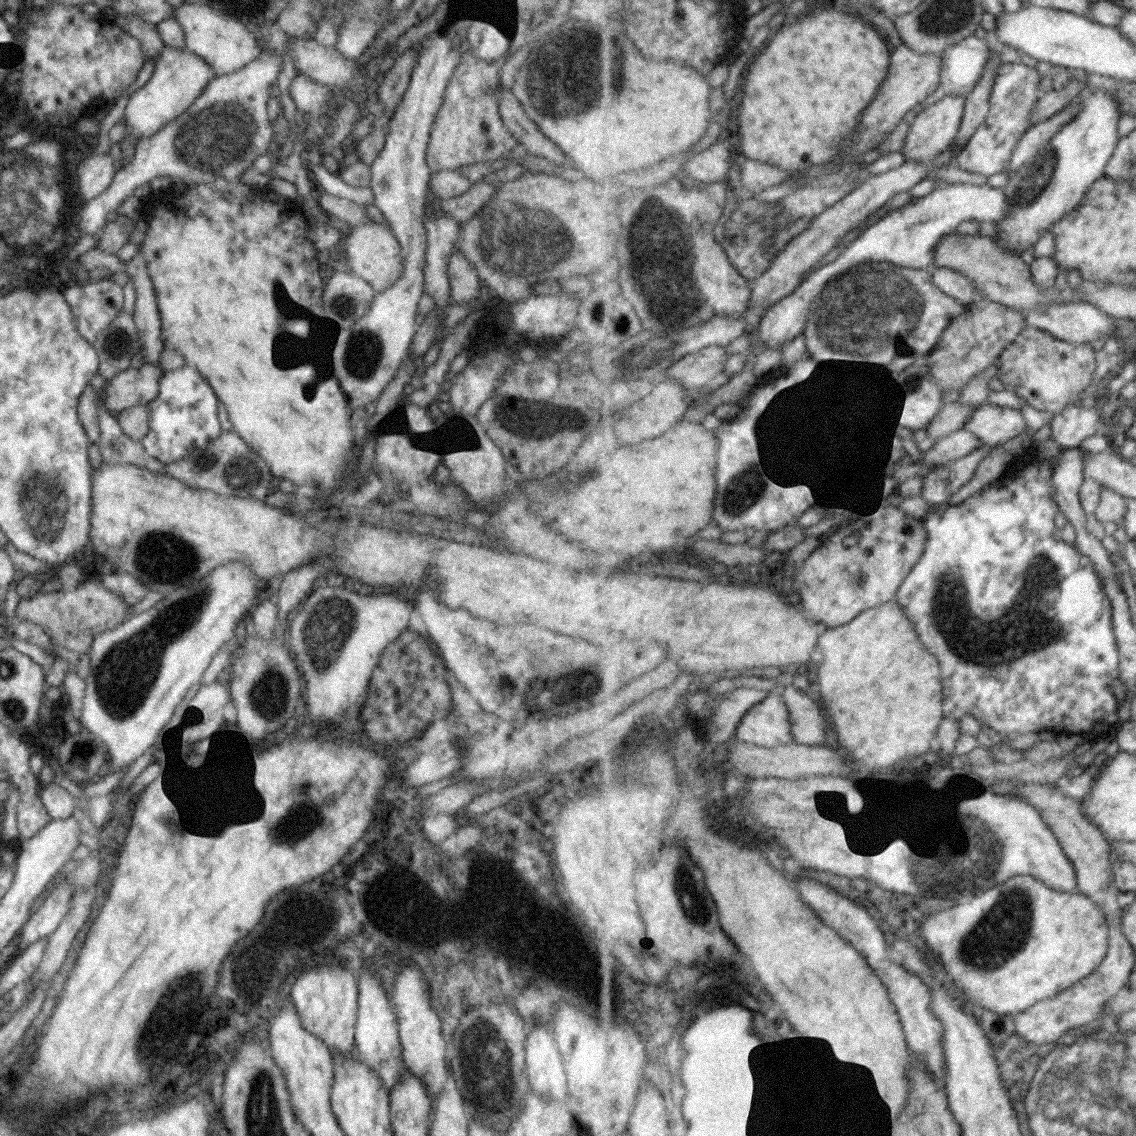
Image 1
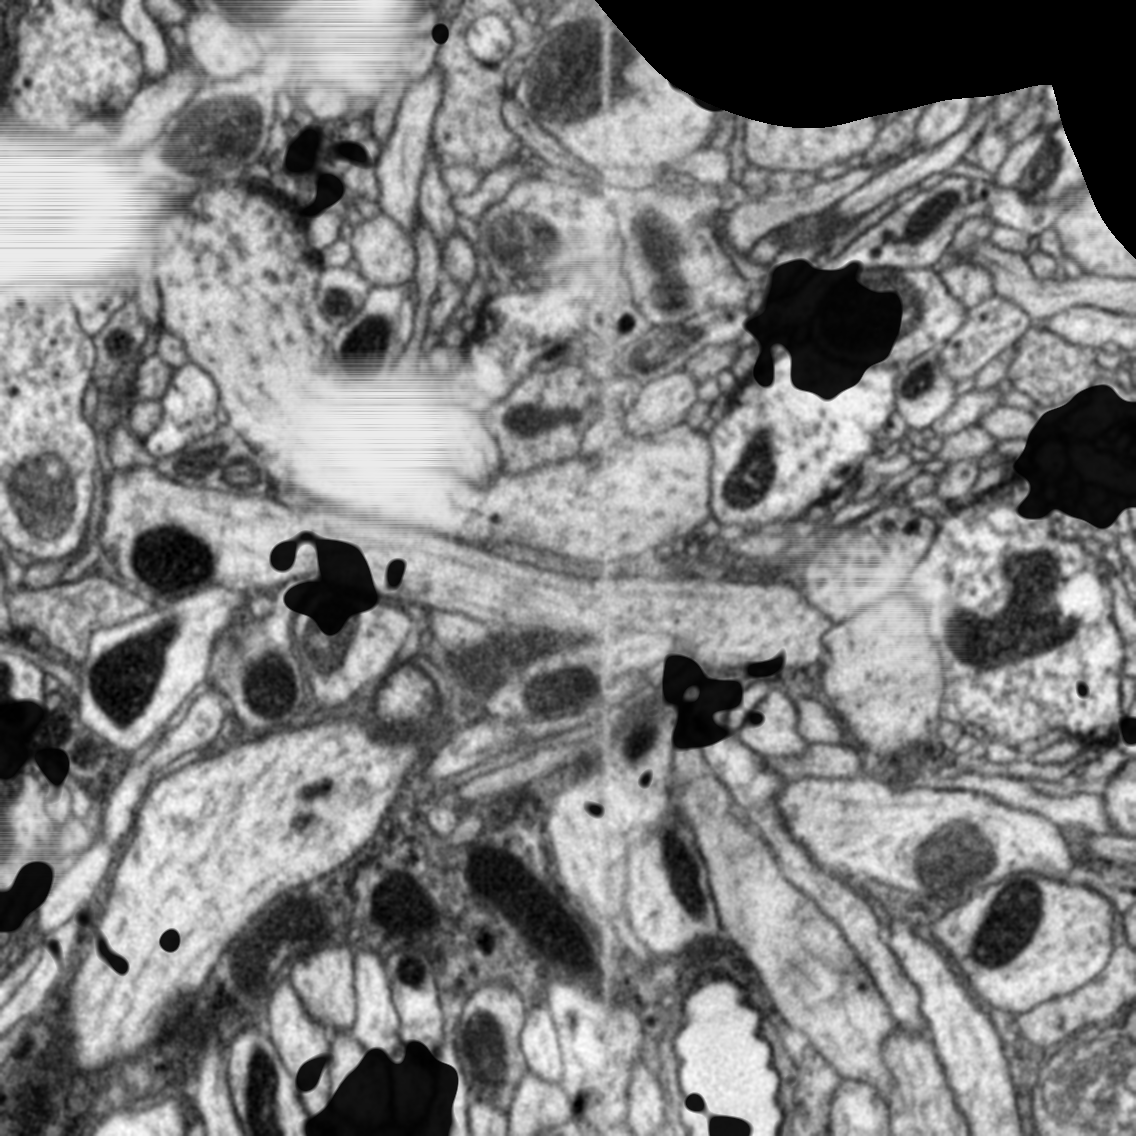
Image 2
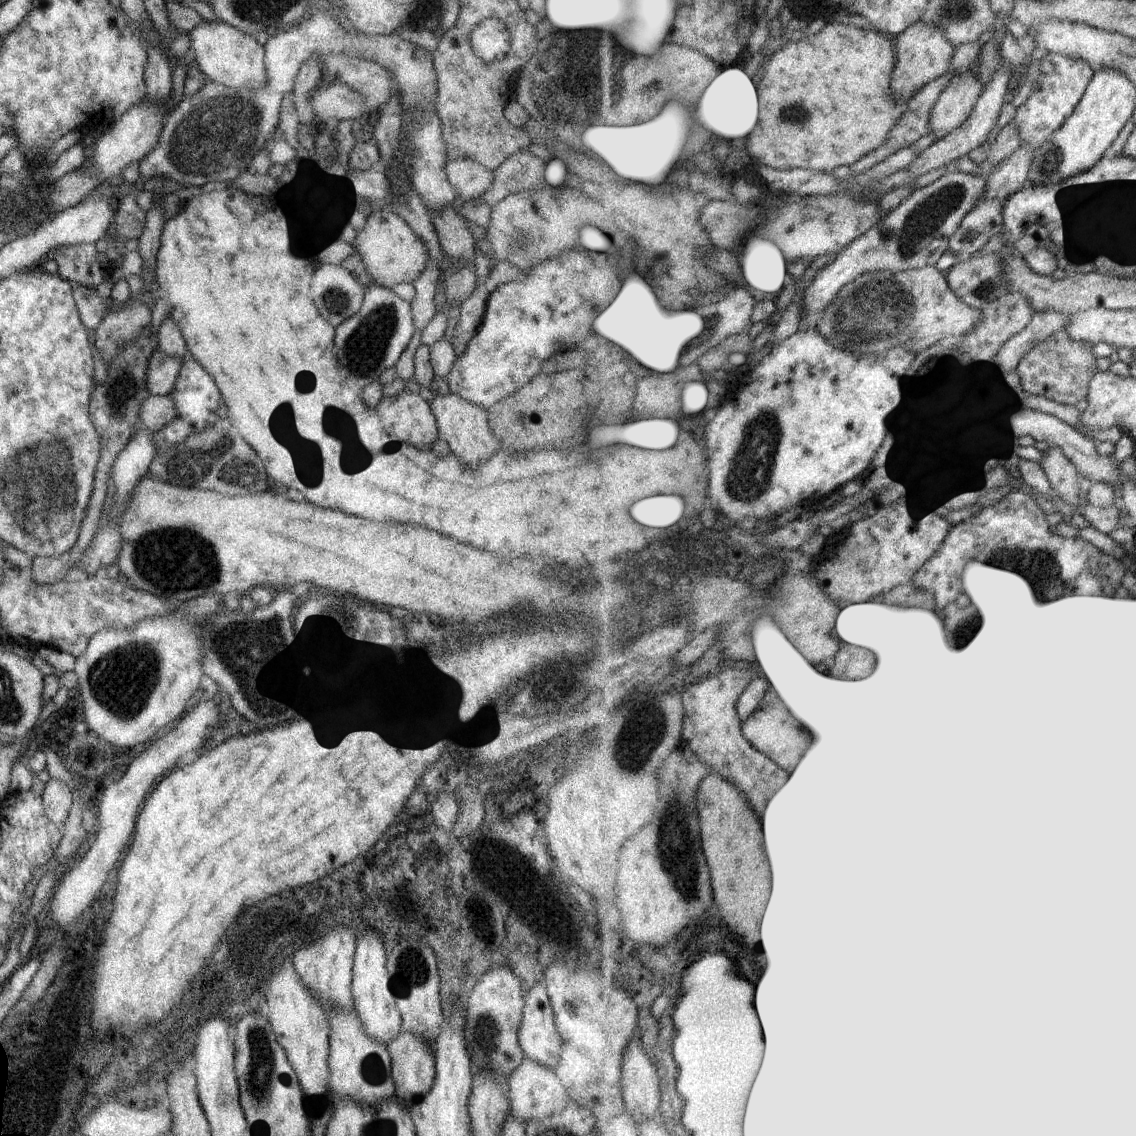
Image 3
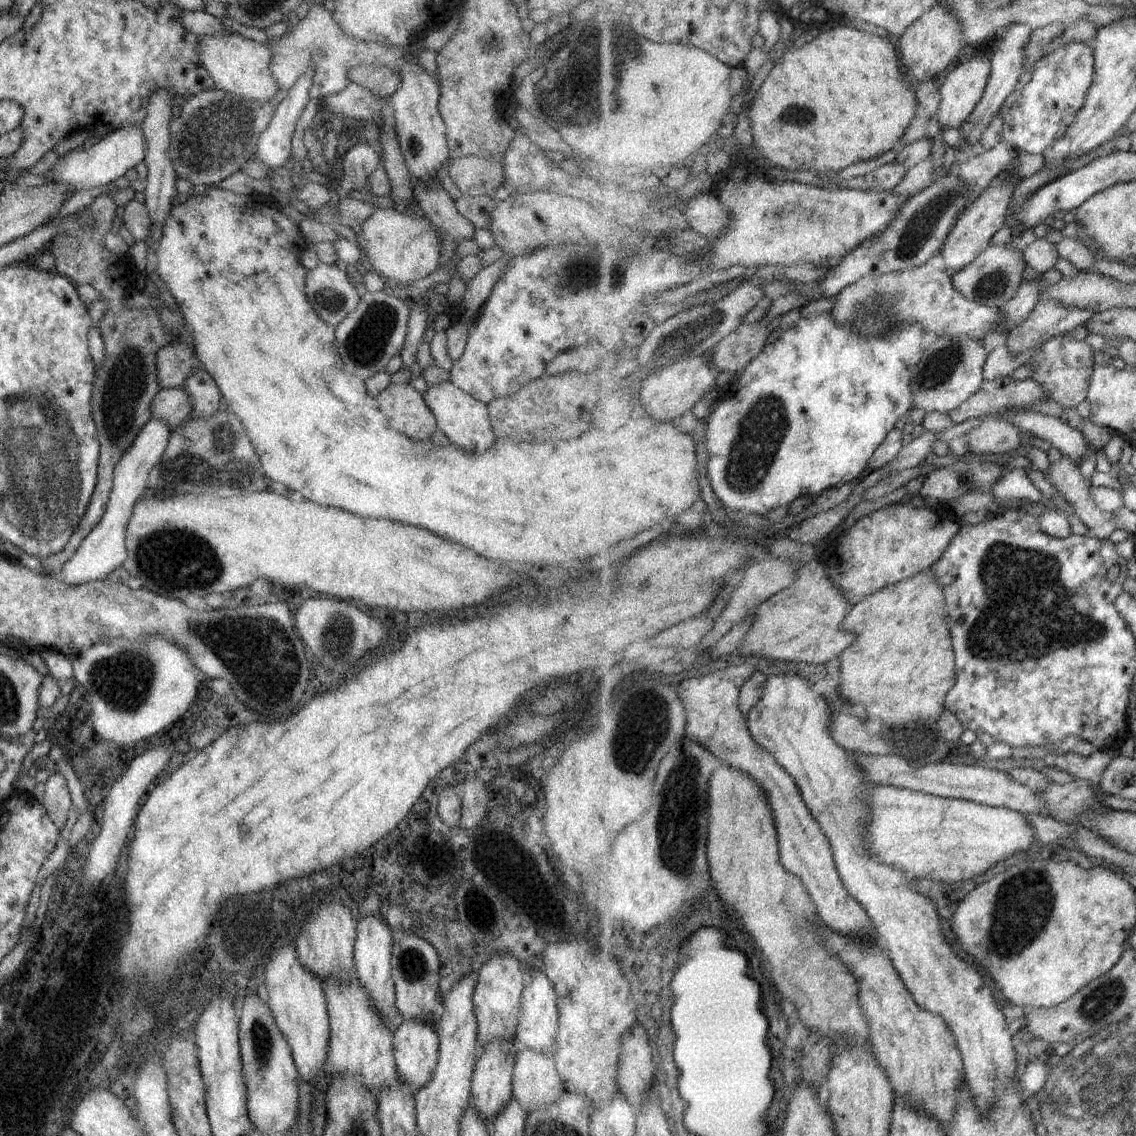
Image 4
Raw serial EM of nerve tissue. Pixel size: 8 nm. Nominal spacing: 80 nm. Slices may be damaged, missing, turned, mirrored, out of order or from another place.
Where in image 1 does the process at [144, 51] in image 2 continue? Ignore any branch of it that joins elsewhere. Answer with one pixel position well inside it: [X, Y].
[150, 42]

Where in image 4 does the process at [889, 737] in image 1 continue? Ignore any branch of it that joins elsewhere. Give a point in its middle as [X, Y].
[903, 666]

